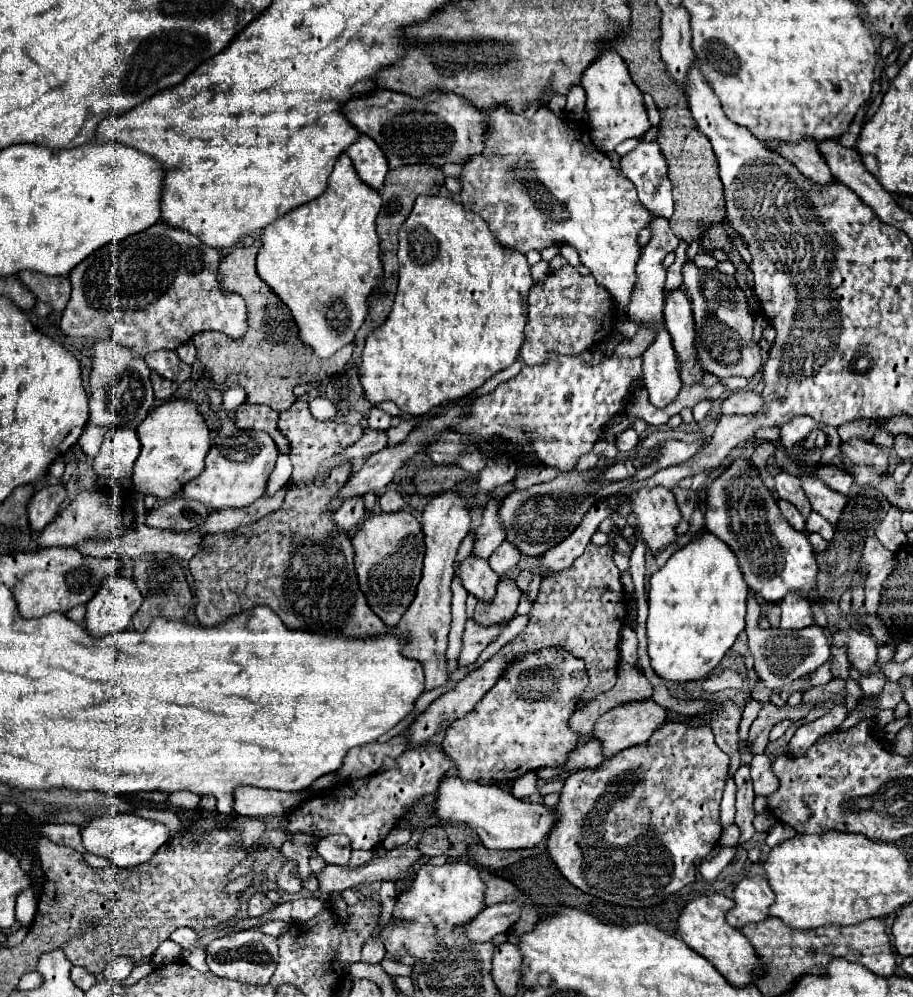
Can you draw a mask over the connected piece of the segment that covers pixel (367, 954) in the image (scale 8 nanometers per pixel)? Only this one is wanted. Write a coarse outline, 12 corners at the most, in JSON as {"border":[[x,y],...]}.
{"border":[[370,936],[362,948],[362,962],[378,964],[386,950]]}

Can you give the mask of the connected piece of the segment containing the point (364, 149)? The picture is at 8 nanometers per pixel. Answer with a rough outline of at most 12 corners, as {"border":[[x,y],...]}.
{"border":[[360,136],[346,154],[360,180],[378,190],[388,172],[384,152]]}

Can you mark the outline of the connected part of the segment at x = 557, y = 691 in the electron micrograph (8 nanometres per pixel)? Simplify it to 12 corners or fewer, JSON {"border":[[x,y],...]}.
{"border":[[514,662],[442,748],[464,780],[512,780],[578,746],[584,662]]}

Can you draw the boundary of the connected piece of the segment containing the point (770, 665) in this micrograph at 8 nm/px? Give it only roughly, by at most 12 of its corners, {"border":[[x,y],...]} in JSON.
{"border":[[750,590],[746,634],[768,690],[812,674],[830,658],[820,626],[760,630]]}

